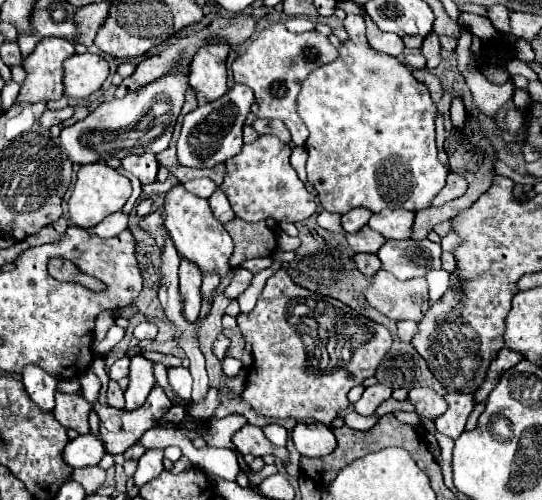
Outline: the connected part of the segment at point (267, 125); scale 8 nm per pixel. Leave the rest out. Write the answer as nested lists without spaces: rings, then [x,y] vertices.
[[[255,120],[253,122],[253,128],[259,132],[259,134],[275,134],[281,142],[289,144],[291,142],[291,134],[287,130],[287,126],[281,122],[281,120]]]

